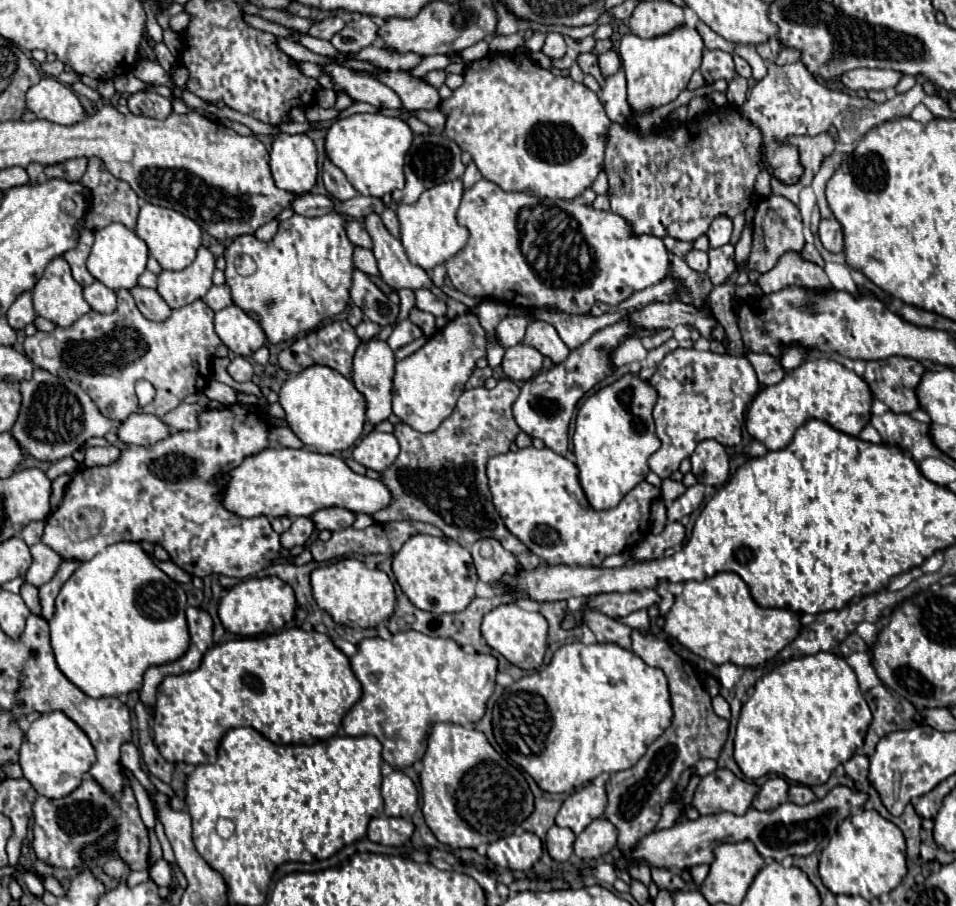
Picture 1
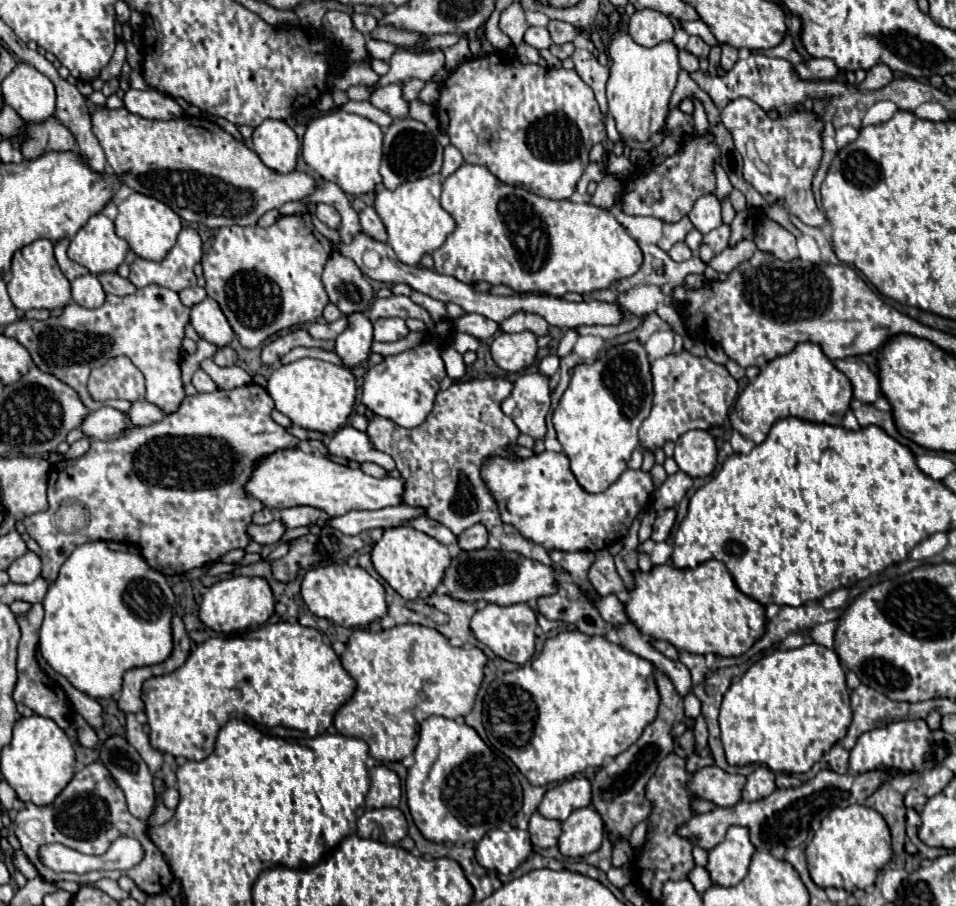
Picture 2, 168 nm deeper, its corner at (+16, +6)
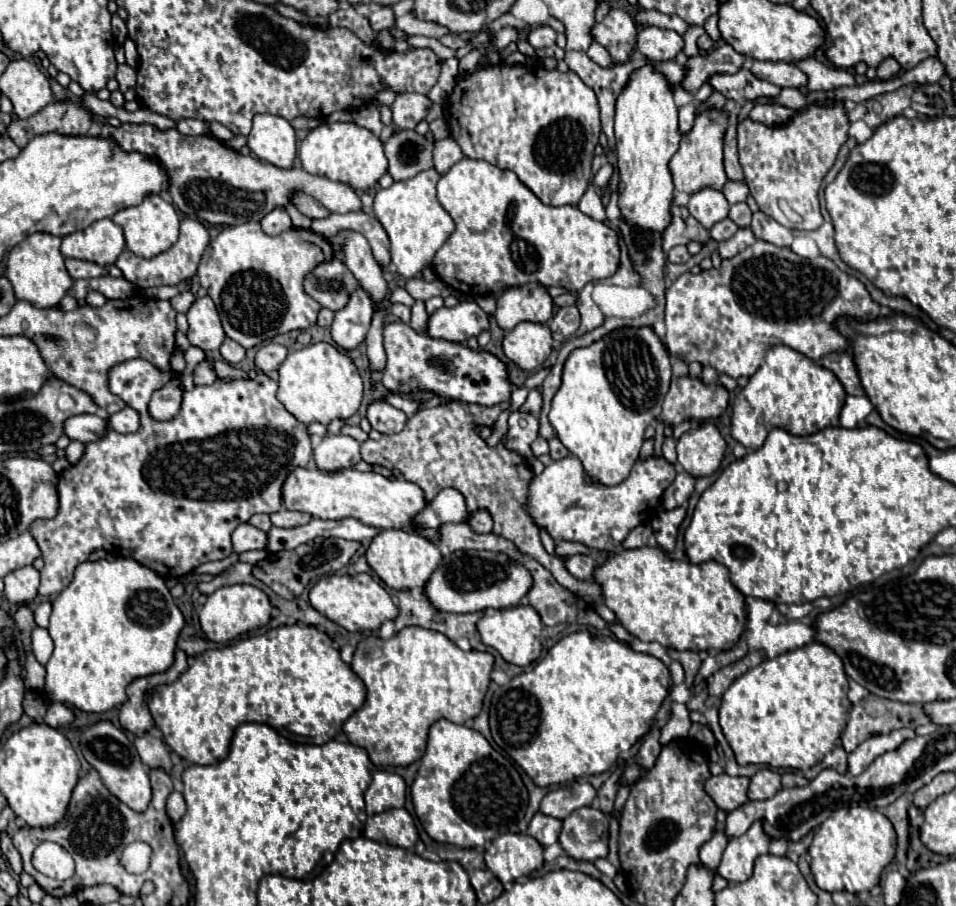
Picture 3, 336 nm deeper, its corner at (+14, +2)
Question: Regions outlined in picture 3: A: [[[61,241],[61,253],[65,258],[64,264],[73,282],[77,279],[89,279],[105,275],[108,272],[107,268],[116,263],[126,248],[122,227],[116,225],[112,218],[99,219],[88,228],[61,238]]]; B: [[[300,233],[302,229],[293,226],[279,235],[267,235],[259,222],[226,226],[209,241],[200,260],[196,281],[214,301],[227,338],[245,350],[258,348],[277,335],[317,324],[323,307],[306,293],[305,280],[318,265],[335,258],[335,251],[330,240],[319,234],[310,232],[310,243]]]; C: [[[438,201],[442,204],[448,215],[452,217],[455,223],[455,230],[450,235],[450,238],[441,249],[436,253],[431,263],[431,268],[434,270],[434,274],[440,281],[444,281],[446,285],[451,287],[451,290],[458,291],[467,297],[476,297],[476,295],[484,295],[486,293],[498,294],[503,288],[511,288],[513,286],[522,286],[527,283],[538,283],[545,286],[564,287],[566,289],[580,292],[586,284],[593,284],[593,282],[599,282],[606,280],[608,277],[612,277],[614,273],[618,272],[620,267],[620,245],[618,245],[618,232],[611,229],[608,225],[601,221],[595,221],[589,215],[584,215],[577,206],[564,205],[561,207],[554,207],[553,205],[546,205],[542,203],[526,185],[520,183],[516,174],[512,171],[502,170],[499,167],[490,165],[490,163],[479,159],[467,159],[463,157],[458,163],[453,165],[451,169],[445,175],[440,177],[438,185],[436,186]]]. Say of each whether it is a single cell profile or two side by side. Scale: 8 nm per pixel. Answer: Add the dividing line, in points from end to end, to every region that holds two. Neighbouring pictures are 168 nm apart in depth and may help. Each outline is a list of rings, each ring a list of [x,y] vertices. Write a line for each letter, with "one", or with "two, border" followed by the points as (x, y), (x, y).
A: two, border (65, 258), (89, 260), (106, 268)
B: one
C: one

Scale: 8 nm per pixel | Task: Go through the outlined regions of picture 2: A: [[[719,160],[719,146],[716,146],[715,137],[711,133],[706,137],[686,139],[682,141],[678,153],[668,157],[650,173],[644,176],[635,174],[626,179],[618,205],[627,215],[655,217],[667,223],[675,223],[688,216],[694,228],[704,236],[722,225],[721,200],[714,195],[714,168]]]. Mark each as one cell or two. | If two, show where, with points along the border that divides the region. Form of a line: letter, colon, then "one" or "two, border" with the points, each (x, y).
A: two, border (713, 194), (708, 193), (700, 196), (693, 203), (687, 213), (688, 215)

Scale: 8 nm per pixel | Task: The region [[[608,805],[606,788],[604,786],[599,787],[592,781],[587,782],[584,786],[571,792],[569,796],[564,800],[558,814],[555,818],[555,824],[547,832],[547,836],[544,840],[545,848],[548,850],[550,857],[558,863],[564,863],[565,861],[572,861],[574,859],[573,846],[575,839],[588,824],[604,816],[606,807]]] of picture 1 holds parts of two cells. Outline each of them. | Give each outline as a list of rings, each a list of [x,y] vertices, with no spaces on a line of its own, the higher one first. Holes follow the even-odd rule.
[[[592,781],[587,782],[564,800],[556,815],[555,825],[571,829],[578,836],[594,819],[604,816],[607,805],[606,788]]]
[[[555,825],[547,832],[544,840],[545,848],[550,857],[558,863],[572,861],[574,859],[573,846],[577,835],[571,829]]]

